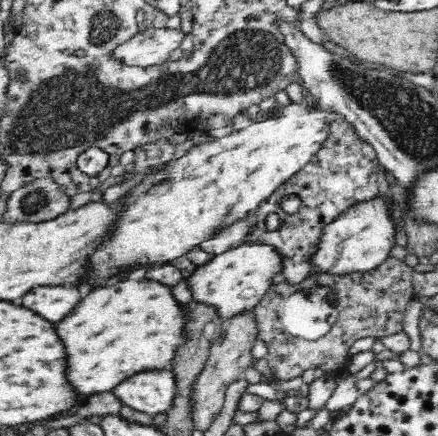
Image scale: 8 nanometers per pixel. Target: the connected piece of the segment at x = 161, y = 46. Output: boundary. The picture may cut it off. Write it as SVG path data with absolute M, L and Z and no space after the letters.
M148 25L145 30L135 33L130 39L118 44L112 50L112 59L125 66L139 66L139 68L156 68L169 60L169 54L180 46L184 33L180 29L153 28Z

